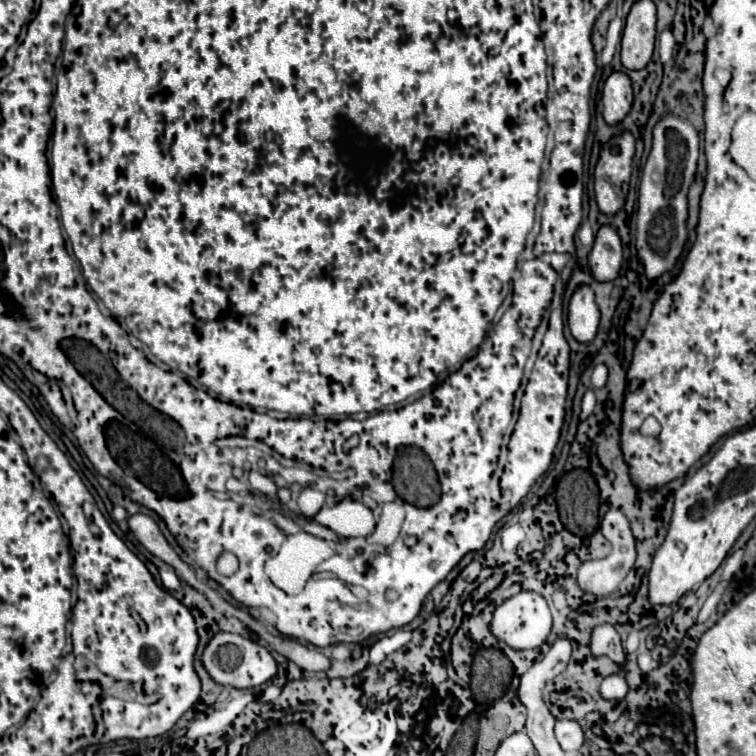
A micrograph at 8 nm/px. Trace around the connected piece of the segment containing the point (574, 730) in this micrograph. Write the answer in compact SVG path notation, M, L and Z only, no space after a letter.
M557 720L555 736L563 750L579 750L583 744L583 730L575 720Z

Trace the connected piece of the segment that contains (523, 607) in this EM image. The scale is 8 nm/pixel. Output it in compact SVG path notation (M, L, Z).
M519 592L507 602L503 602L495 612L493 612L493 622L491 622L491 632L503 640L507 646L517 648L517 650L529 650L537 648L545 642L545 638L551 632L551 612L543 596L535 592Z

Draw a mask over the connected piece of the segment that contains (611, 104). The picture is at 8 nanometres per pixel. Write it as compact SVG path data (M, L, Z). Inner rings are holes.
M613 72L603 88L603 118L607 124L615 126L623 122L623 118L633 108L633 88L631 80L623 72Z

